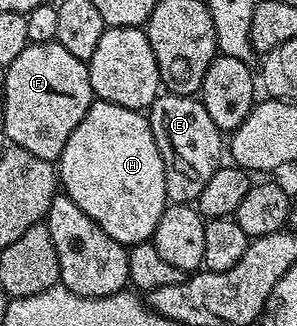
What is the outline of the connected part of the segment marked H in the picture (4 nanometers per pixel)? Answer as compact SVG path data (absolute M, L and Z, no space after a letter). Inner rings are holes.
M93 101L78 128L70 132L70 140L66 140L66 148L62 148L58 159L58 182L63 193L68 194L106 236L118 240L126 248L149 241L154 228L158 228L158 220L162 220L165 206L169 205L164 161L147 117L139 110L109 102Z

